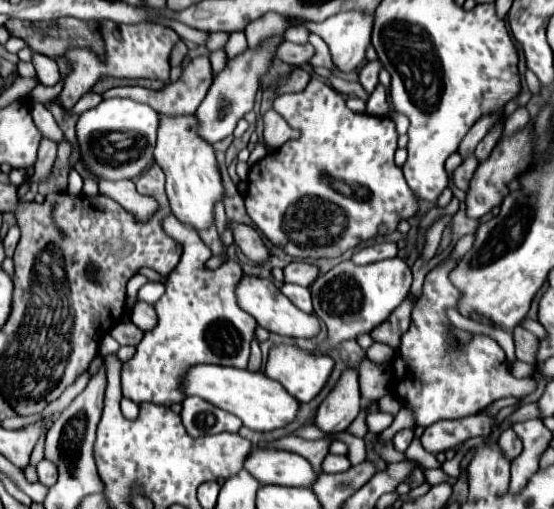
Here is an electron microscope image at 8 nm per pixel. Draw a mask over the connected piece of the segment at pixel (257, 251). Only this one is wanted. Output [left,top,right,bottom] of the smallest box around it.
[228,223,270,265]

